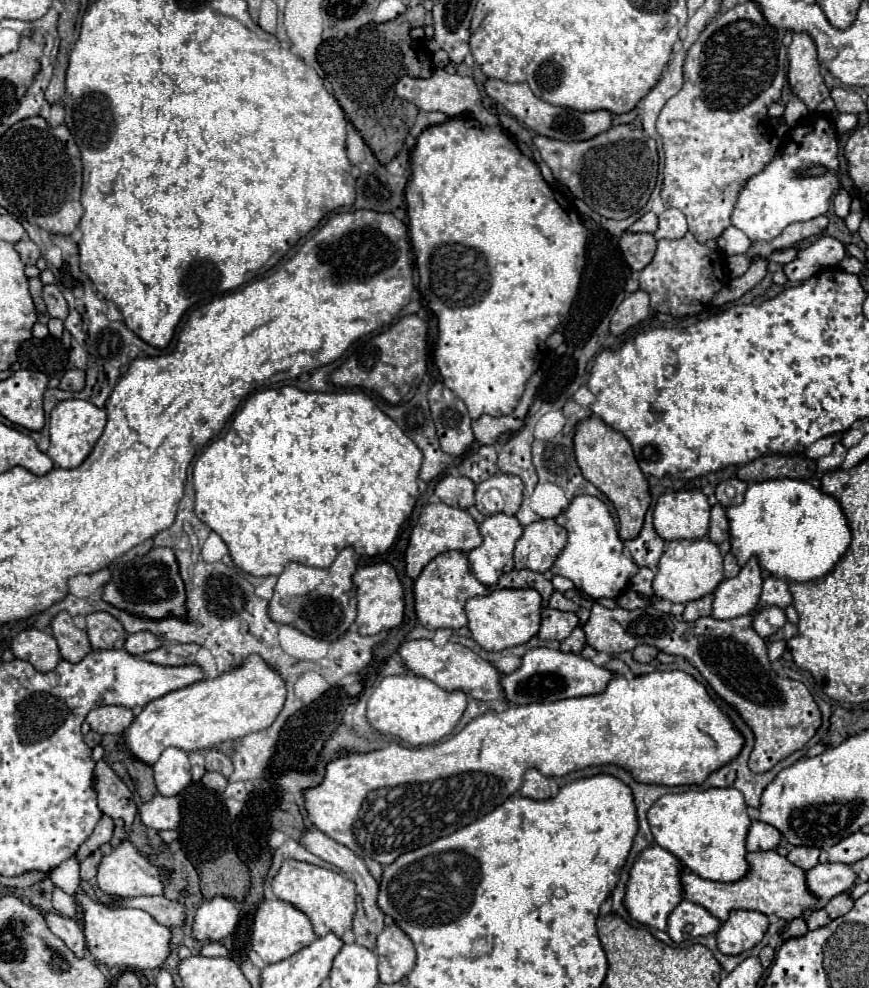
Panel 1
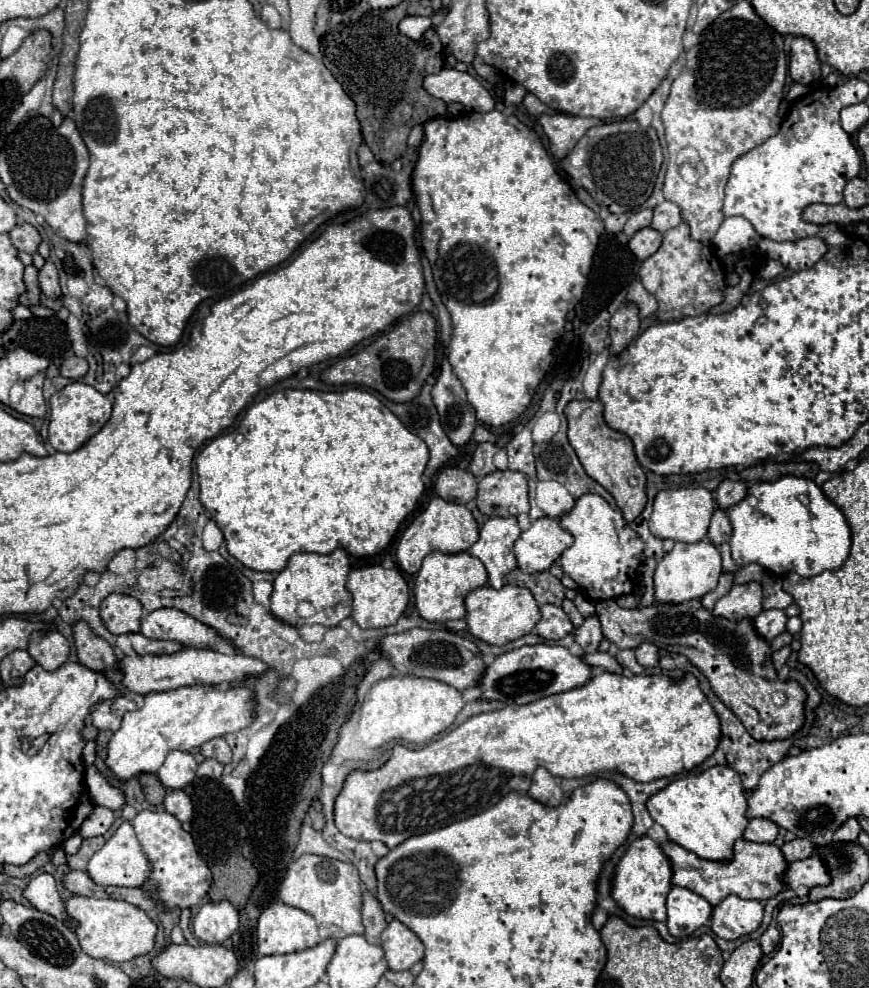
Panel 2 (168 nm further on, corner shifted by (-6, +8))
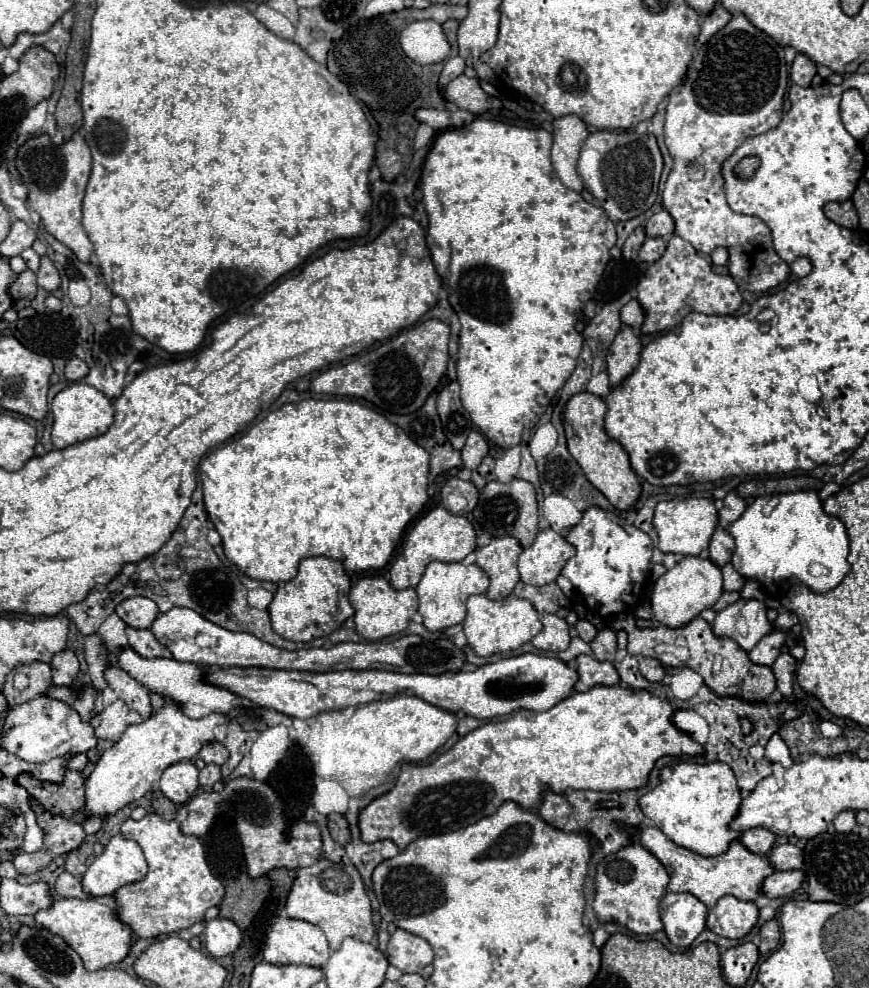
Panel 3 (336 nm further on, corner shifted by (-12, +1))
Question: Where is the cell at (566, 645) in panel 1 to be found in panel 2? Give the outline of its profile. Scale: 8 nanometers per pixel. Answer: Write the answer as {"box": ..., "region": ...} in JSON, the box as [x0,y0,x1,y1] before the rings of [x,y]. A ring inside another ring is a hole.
{"box":[573,615,603,653],"region":[[[597,615],[587,617],[585,623],[581,627],[577,627],[573,633],[575,633],[575,641],[583,647],[585,653],[595,653],[603,639],[603,631],[601,631],[601,623],[599,623]]]}

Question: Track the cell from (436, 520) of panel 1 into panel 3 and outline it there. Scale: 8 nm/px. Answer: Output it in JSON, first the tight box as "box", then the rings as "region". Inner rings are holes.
{"box":[389,506,477,588],"region":[[[437,506],[427,516],[423,516],[407,534],[403,544],[403,554],[393,562],[389,570],[389,582],[393,588],[415,588],[427,568],[429,562],[441,560],[441,562],[461,562],[467,554],[475,552],[477,548],[477,536],[471,526],[471,522],[465,516],[455,516],[447,512],[445,508]]]}

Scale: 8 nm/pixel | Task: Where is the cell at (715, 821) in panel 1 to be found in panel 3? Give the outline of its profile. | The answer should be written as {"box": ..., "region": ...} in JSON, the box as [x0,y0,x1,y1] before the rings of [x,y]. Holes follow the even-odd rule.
{"box":[639,762,741,856],"region":[[[723,762],[677,764],[661,772],[661,784],[639,798],[639,806],[649,820],[675,844],[701,856],[721,856],[741,832],[729,828],[741,806],[741,790],[733,770]]]}

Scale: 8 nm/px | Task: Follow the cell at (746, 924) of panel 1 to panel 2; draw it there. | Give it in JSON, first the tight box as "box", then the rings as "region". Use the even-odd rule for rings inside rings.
{"box":[711,895,763,941],"region":[[[737,895],[725,897],[711,913],[711,929],[717,937],[735,941],[749,935],[759,927],[763,919],[763,905],[759,901],[747,901]]]}

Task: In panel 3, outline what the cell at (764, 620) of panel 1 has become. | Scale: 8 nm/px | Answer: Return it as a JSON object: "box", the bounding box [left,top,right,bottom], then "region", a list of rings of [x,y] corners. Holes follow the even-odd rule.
{"box":[749,610,787,666],"region":[[[769,610],[767,612],[767,618],[773,626],[773,630],[769,634],[765,634],[757,646],[749,652],[749,658],[751,662],[755,664],[765,664],[765,666],[771,666],[775,662],[775,658],[781,654],[781,648],[787,644],[787,630],[781,630],[775,626],[775,618],[777,618],[777,612],[775,610]]]}

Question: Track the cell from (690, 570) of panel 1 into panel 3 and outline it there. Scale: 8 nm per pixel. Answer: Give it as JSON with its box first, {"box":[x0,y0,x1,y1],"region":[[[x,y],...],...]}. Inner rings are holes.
{"box":[650,556,723,628],"region":[[[685,556],[657,580],[650,599],[651,612],[657,622],[669,628],[679,628],[685,626],[689,620],[693,620],[701,610],[711,608],[721,594],[723,594],[721,568],[713,564],[713,560],[709,558]]]}

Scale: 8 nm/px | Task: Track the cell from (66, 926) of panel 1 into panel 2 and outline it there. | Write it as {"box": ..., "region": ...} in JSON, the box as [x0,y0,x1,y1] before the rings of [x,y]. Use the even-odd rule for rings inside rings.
{"box":[23,873,63,921],"region":[[[41,873],[31,879],[31,883],[23,889],[23,897],[39,911],[53,915],[55,919],[63,921],[63,901],[59,897],[57,885],[53,875]]]}

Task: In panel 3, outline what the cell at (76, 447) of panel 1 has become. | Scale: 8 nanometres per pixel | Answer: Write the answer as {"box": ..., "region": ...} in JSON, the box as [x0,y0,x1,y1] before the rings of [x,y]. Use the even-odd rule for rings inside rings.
{"box":[51,382,114,448],"region":[[[73,382],[65,390],[61,390],[51,404],[53,412],[53,430],[51,430],[51,442],[55,448],[67,448],[77,442],[101,436],[109,430],[114,421],[114,408],[109,398],[105,398],[99,390],[85,382]]]}

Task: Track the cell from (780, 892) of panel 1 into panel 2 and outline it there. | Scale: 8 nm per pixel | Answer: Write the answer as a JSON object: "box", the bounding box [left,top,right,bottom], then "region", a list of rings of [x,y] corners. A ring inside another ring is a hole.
{"box":[661,839,787,907],"region":[[[737,839],[733,845],[733,859],[729,861],[709,861],[701,859],[695,853],[683,849],[677,843],[661,843],[661,851],[671,861],[673,877],[671,883],[691,889],[693,893],[707,899],[713,907],[719,905],[727,895],[735,893],[741,899],[771,899],[779,891],[785,889],[783,881],[779,881],[779,873],[787,869],[787,861],[783,861],[783,853],[779,853],[779,847],[773,843],[751,843],[745,839]]]}

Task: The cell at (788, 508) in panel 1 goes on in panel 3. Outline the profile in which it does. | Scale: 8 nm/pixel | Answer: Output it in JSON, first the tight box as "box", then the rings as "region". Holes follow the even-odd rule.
{"box":[729,490,851,592],"region":[[[813,490],[755,498],[743,516],[729,526],[729,534],[735,538],[735,552],[731,562],[735,570],[749,580],[779,582],[785,578],[797,578],[813,592],[827,592],[839,586],[839,582],[851,570],[847,562],[847,530],[839,518],[829,516],[823,510],[823,504]],[[817,564],[821,564],[821,568],[813,570]]]}

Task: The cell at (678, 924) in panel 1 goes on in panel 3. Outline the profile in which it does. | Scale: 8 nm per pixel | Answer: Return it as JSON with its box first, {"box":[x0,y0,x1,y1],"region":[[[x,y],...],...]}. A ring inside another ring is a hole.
{"box":[661,892,707,948],"region":[[[667,892],[661,900],[661,920],[669,942],[687,948],[707,926],[707,906],[693,894]]]}

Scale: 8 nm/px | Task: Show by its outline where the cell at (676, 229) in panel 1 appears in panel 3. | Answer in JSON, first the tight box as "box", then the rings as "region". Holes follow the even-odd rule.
{"box":[645,210,675,238],"region":[[[661,210],[657,214],[653,214],[647,224],[645,224],[645,232],[649,238],[653,236],[661,236],[661,238],[669,238],[675,232],[675,224],[673,218],[669,216],[667,210]]]}

